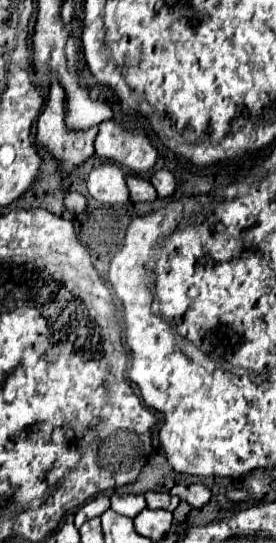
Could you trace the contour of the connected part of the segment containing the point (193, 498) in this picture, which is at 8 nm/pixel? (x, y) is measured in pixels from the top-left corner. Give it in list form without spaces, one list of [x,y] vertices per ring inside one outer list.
[[[178,484],[170,490],[172,496],[180,496],[182,500],[186,500],[190,506],[194,508],[202,508],[204,504],[208,504],[210,500],[210,490],[202,484],[192,484],[192,486],[184,486],[184,484]]]

